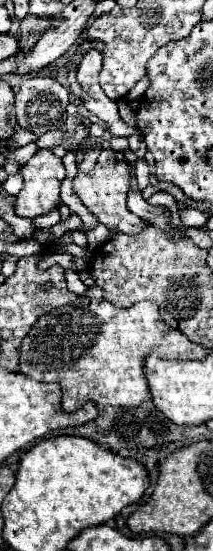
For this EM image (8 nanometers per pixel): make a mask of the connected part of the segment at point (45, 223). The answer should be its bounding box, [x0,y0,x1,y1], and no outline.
[34,210,60,230]

